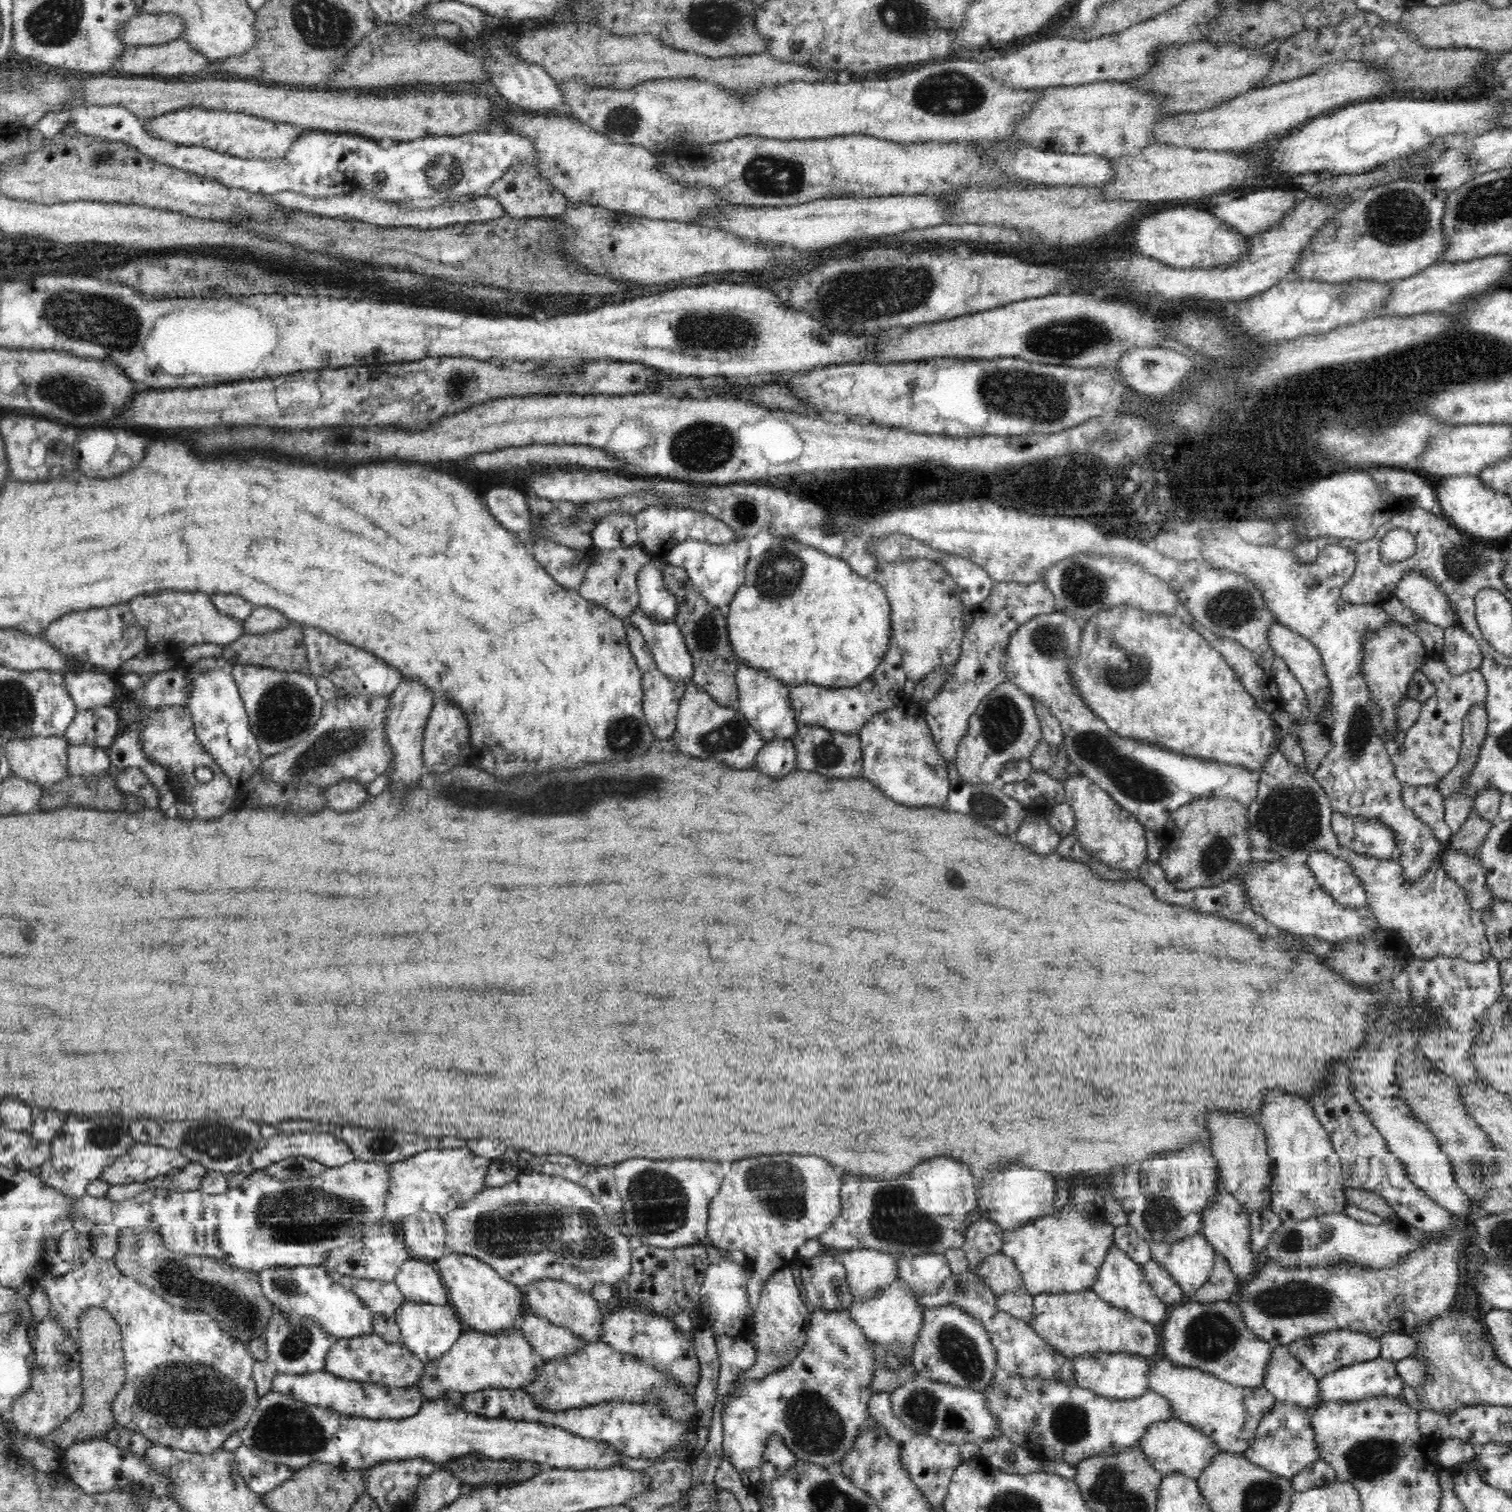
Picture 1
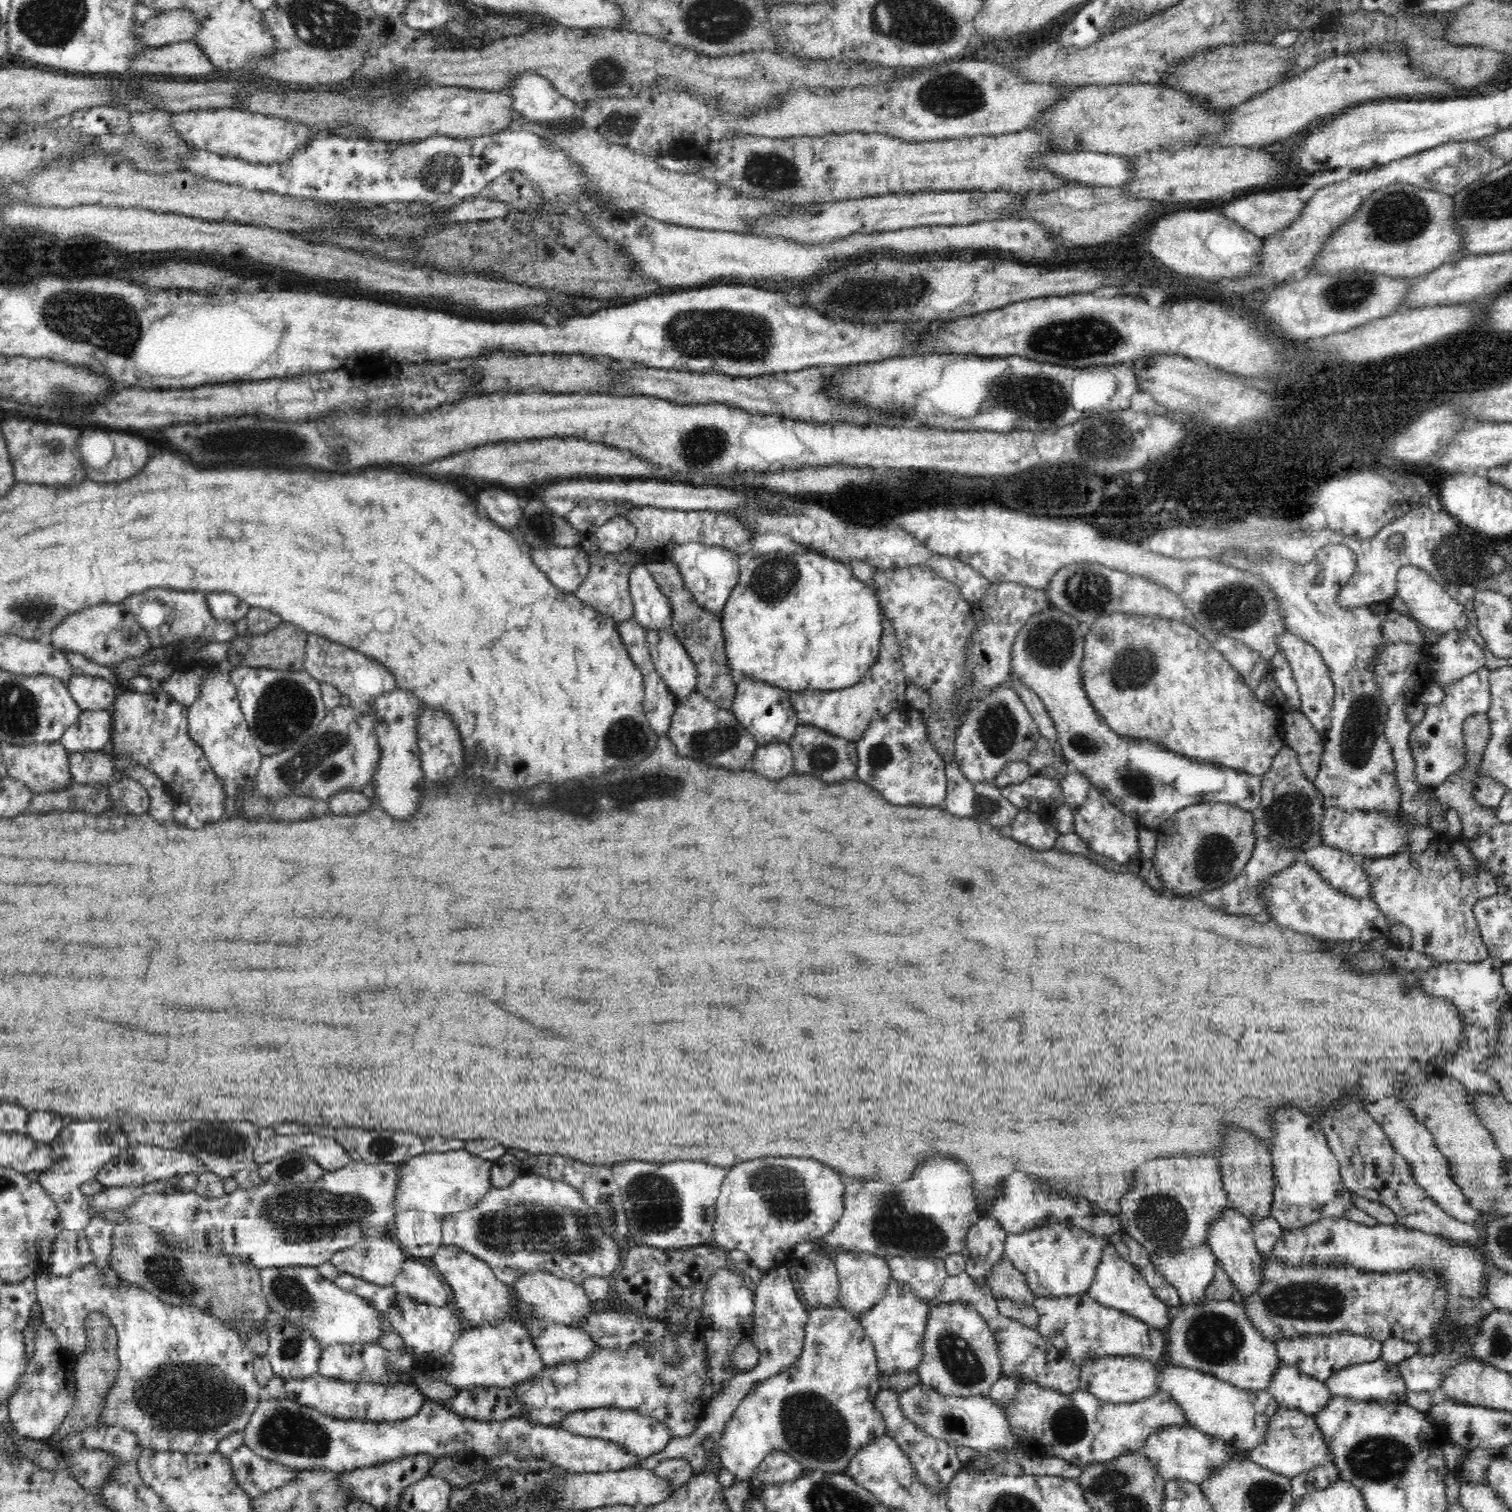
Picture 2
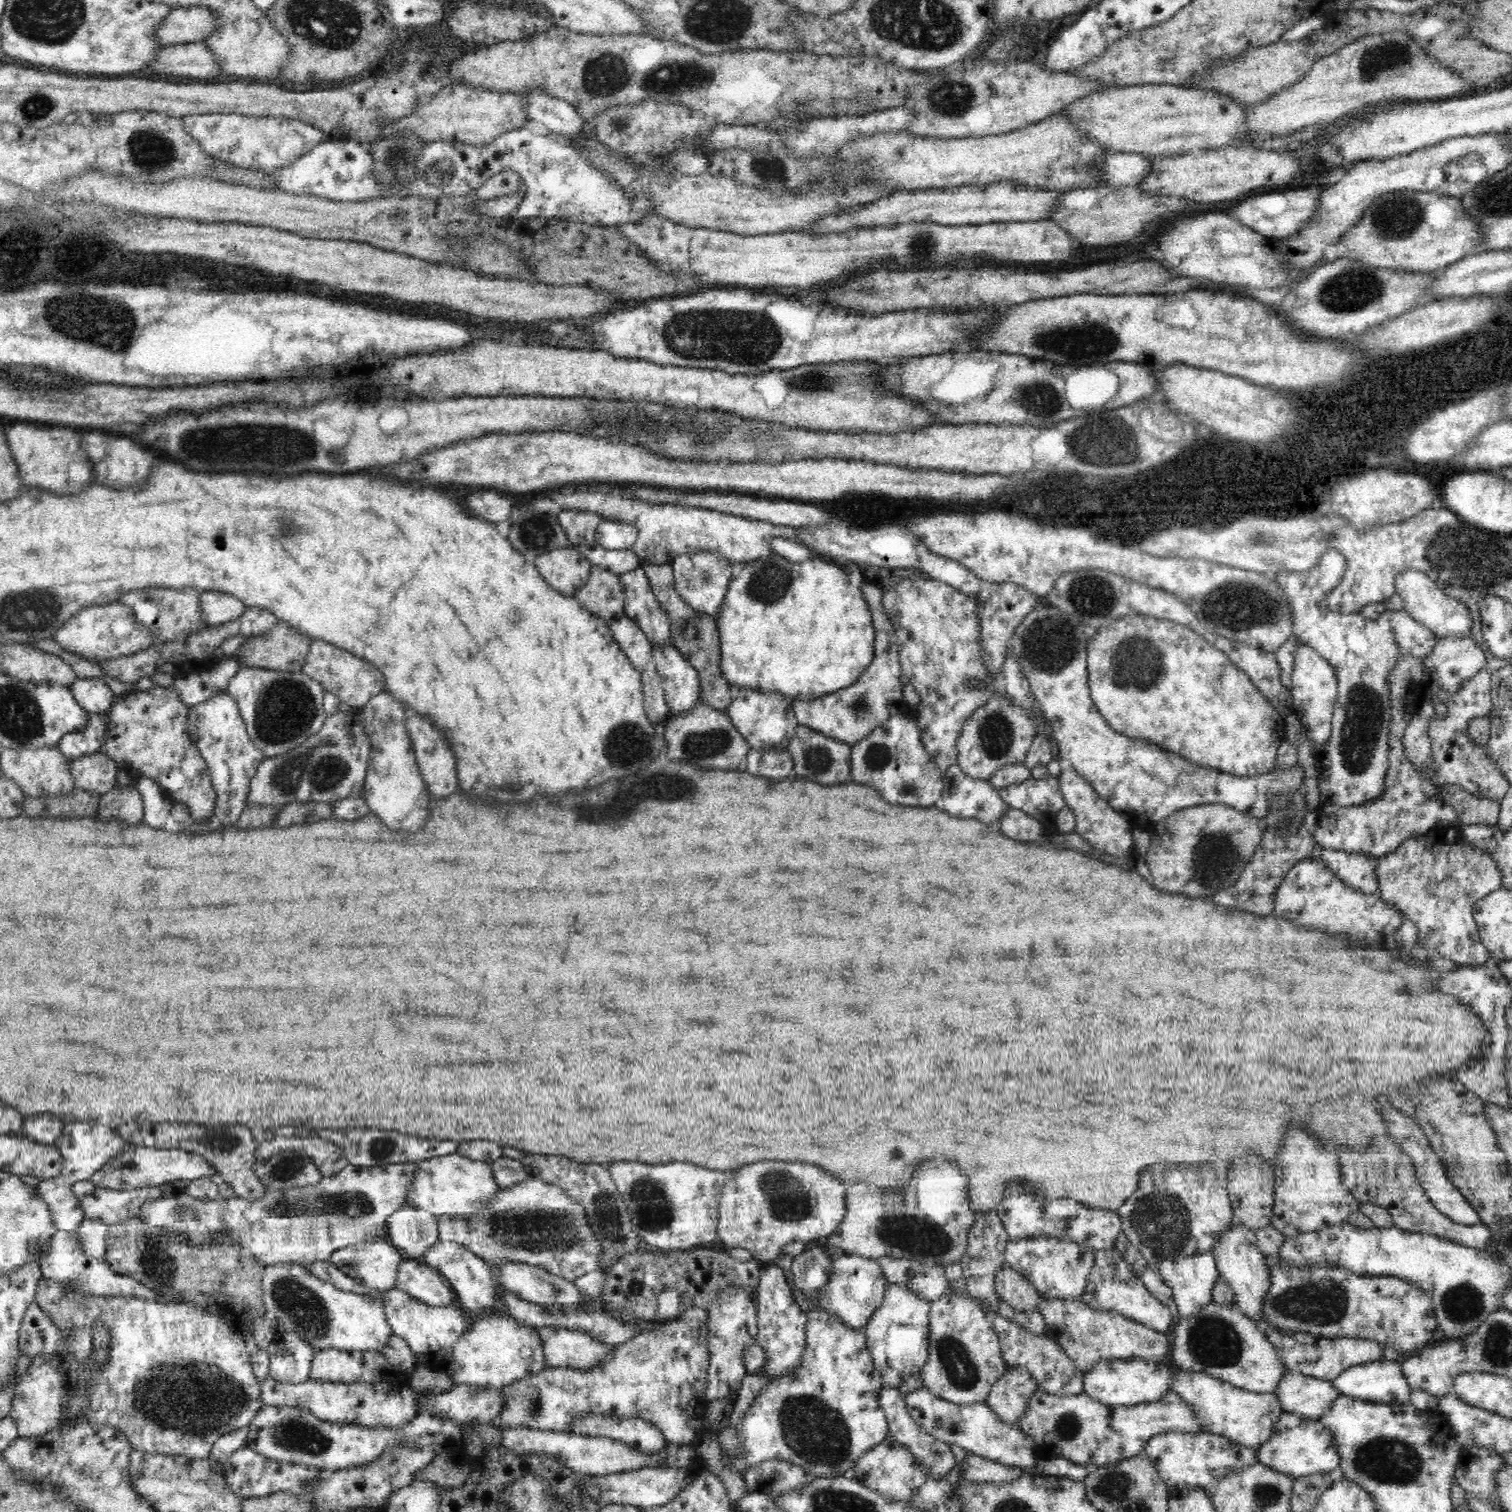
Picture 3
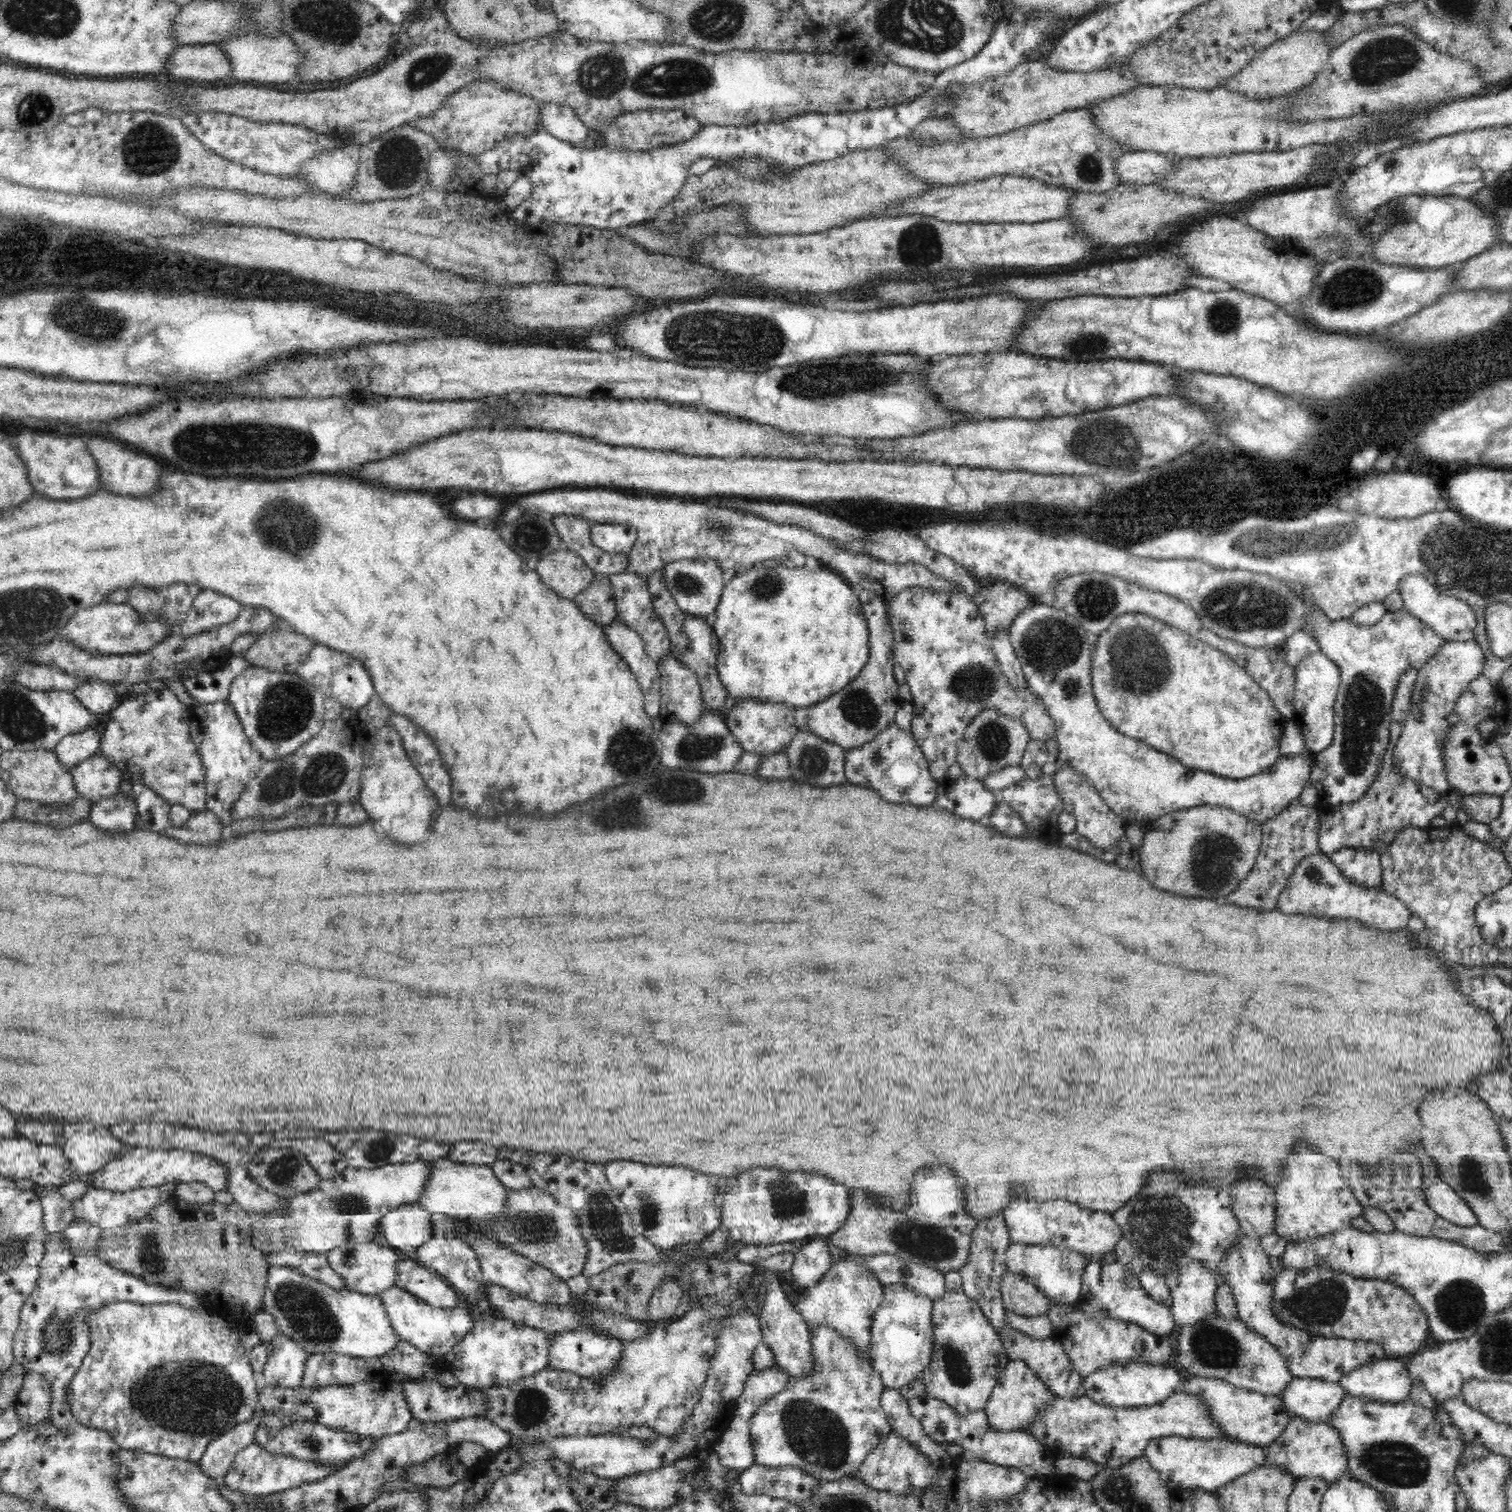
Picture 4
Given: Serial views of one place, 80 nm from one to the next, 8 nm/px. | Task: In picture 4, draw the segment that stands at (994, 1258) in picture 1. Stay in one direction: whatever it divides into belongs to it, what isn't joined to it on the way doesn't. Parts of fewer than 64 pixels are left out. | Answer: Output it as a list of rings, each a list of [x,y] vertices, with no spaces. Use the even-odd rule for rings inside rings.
[[[1008,1270],[1002,1277],[1000,1290],[1006,1310],[1020,1316],[1044,1316],[1057,1305],[1057,1302],[1044,1295],[1024,1275],[1014,1274]]]

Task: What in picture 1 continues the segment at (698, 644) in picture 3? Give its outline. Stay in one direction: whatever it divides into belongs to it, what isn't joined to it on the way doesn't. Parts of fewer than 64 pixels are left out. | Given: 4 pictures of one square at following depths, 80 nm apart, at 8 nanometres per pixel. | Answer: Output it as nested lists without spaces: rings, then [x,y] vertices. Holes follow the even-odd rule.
[[[666,562],[662,564],[662,581],[664,587],[676,597],[678,614],[674,622],[680,627],[680,633],[693,658],[693,684],[700,691],[707,692],[717,703],[724,707],[738,707],[738,692],[735,676],[738,670],[738,661],[728,641],[726,629],[726,616],[718,607],[708,603],[692,581],[688,578],[686,570]]]

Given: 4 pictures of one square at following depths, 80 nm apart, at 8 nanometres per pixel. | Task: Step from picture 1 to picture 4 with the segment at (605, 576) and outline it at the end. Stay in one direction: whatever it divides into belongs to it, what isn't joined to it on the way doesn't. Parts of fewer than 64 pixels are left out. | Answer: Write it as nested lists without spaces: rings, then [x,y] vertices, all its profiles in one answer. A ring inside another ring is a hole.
[[[596,575],[592,586],[579,592],[573,601],[578,605],[580,612],[598,626],[604,627],[616,619],[616,602],[612,600],[612,589],[608,585],[606,575]]]

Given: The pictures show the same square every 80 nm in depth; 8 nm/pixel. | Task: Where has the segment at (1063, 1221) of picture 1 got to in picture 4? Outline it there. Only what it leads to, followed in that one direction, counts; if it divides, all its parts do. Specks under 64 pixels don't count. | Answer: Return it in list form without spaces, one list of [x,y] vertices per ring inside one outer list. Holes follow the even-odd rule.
[[[1011,1243],[1005,1252],[1005,1265],[1008,1271],[1024,1275],[1048,1298],[1066,1305],[1074,1305],[1079,1300],[1082,1274],[1084,1274],[1084,1268],[1087,1264],[1088,1261],[1084,1255],[1064,1247]]]

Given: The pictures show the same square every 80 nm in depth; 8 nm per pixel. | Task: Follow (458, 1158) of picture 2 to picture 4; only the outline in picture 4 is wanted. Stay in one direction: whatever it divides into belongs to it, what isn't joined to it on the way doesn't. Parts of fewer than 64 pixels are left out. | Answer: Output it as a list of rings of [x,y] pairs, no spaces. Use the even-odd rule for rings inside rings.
[[[448,1158],[430,1161],[432,1180],[426,1185],[426,1192],[420,1200],[420,1206],[428,1212],[437,1212],[449,1217],[464,1220],[466,1224],[483,1229],[496,1222],[509,1211],[510,1190],[500,1183],[492,1167],[460,1164]]]

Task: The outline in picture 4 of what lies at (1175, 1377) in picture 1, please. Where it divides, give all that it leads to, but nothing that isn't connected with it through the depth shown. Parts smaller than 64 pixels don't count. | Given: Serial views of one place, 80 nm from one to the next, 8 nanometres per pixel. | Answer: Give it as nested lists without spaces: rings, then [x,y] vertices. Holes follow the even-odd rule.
[[[1194,1375],[1185,1381],[1185,1392],[1198,1394],[1205,1400],[1212,1418],[1223,1428],[1223,1432],[1231,1440],[1266,1448],[1280,1438],[1291,1421],[1292,1416],[1286,1410],[1281,1397],[1239,1389],[1228,1381]]]

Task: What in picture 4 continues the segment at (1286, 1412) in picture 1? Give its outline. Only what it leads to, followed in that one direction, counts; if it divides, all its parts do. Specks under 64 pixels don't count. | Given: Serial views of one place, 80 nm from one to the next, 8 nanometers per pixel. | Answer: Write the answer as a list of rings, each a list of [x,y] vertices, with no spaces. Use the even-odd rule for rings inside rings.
[[[1293,1416],[1280,1438],[1266,1447],[1265,1451],[1268,1464],[1278,1466],[1300,1479],[1302,1477],[1320,1478],[1331,1485],[1339,1481],[1349,1470],[1344,1441],[1338,1430],[1330,1423],[1317,1423]]]

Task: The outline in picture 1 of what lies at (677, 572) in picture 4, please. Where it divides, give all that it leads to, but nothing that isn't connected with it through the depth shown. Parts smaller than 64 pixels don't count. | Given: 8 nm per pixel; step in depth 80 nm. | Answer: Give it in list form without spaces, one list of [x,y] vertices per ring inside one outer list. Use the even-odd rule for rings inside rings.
[[[685,540],[674,546],[664,559],[671,565],[684,568],[692,585],[700,591],[700,595],[708,603],[712,603],[712,606],[719,608],[729,604],[740,584],[744,582],[748,562],[748,541],[739,540],[727,545],[717,545],[706,541]]]

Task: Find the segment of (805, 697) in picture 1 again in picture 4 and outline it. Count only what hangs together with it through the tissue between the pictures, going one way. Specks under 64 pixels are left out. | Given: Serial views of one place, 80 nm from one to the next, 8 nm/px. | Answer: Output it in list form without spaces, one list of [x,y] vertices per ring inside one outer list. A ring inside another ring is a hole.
[[[869,590],[861,591],[858,601],[868,623],[868,660],[864,662],[860,674],[842,691],[814,706],[796,710],[794,718],[798,730],[810,731],[847,752],[874,740],[894,723],[896,712],[903,702],[899,696],[900,673],[897,664],[890,659],[894,653],[894,633],[889,623],[886,603]]]

